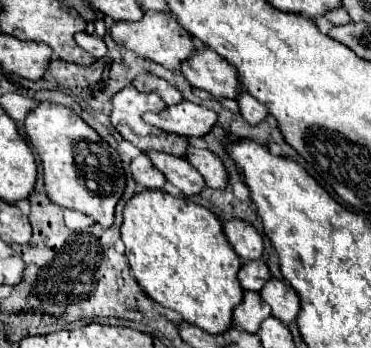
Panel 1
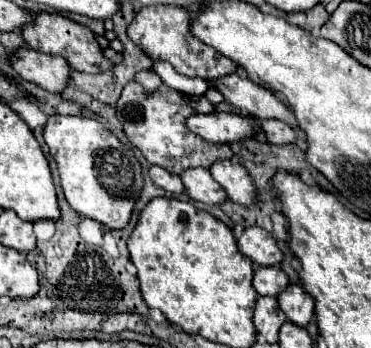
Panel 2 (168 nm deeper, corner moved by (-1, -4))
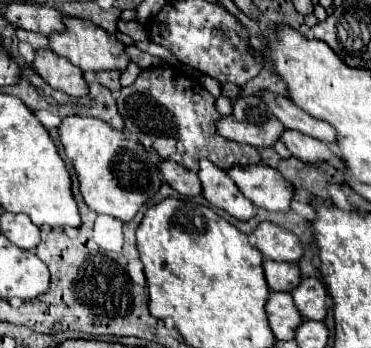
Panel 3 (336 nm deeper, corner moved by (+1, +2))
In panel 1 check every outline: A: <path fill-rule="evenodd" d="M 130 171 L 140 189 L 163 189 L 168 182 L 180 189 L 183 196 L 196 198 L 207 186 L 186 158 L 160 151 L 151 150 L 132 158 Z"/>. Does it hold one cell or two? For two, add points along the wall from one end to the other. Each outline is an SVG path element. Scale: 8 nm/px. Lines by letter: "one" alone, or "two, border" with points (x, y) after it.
A: two, border (143, 153), (155, 167), (167, 181)

